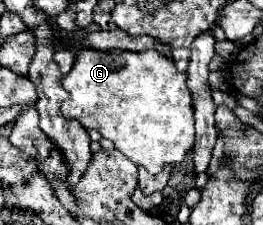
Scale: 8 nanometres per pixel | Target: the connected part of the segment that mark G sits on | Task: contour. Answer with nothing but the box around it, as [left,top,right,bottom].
[62,49,194,173]

